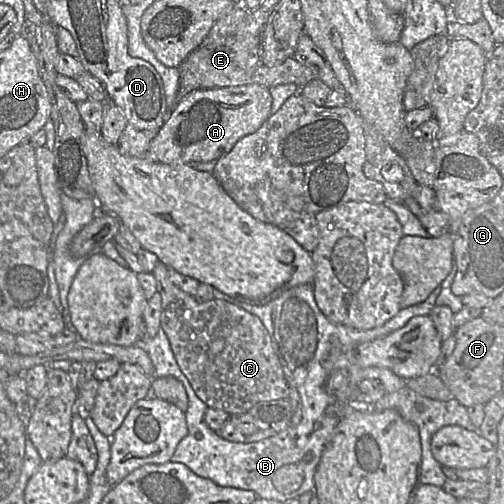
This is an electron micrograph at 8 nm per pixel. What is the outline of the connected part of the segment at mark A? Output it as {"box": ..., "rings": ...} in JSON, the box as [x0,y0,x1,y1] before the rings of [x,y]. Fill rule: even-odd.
{"box":[144,84,272,165],"rings":[[[258,84],[192,91],[175,105],[165,123],[151,140],[144,156],[154,162],[168,165],[218,160],[231,151],[241,138],[257,131],[272,114],[271,107],[270,89]]]}

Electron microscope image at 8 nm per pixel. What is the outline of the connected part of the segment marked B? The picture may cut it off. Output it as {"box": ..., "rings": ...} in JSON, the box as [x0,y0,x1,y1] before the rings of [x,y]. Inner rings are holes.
{"box":[137,285,370,503],"rings":[[[299,285],[281,292],[275,299],[265,305],[251,305],[244,302],[244,306],[232,303],[245,311],[257,316],[269,333],[273,349],[281,364],[285,379],[289,387],[289,402],[291,403],[291,421],[288,428],[275,435],[254,442],[230,442],[221,438],[217,432],[211,430],[204,420],[207,406],[202,402],[188,380],[180,370],[174,357],[169,340],[165,332],[160,328],[157,334],[150,339],[143,338],[137,343],[149,355],[154,366],[154,378],[172,376],[181,381],[189,399],[188,408],[185,411],[188,435],[178,444],[171,462],[182,463],[196,475],[212,480],[222,487],[233,487],[255,492],[258,498],[276,500],[280,503],[298,499],[306,492],[314,491],[314,475],[321,456],[327,447],[339,418],[328,414],[328,407],[336,402],[326,390],[326,380],[329,372],[324,367],[324,362],[328,358],[332,342],[331,337],[336,337],[339,341],[340,333],[347,332],[367,332],[370,330],[357,330],[348,326],[332,323],[318,308],[312,285]]]}

